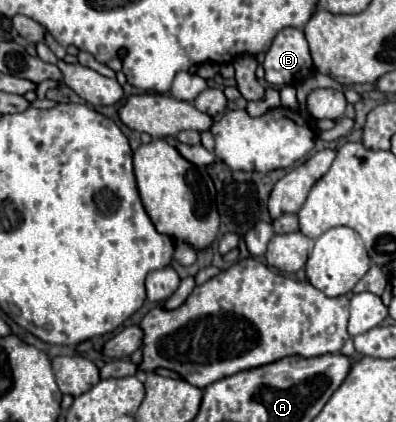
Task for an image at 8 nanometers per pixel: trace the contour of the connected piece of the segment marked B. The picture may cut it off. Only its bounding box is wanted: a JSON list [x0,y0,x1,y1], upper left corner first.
[262,29,312,85]

